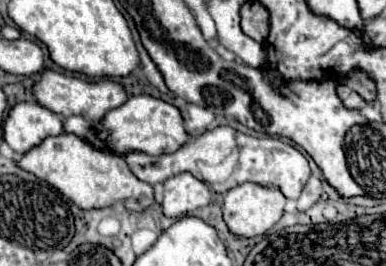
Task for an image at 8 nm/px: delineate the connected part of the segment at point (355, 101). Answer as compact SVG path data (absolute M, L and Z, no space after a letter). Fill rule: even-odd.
M351 90L349 96L343 100L343 106L349 108L349 110L361 110L361 108L367 106L367 102L365 102L365 100L355 92L355 90Z

